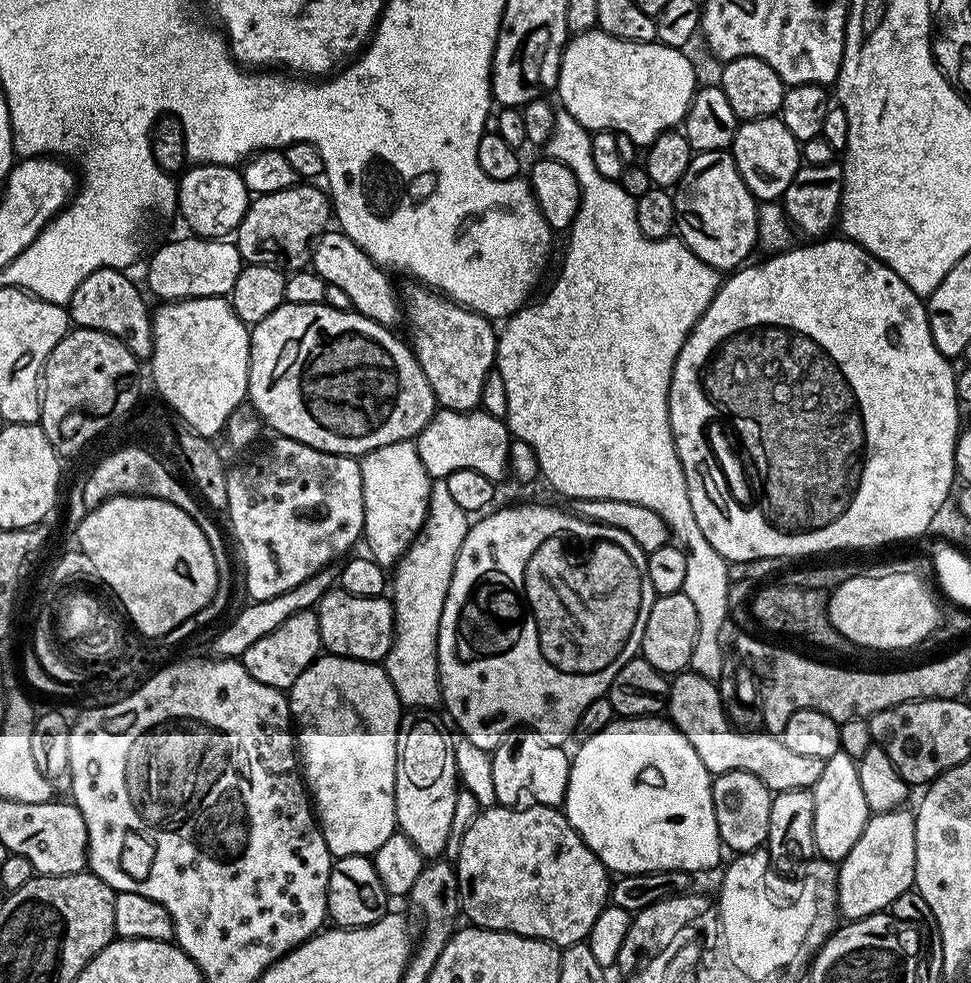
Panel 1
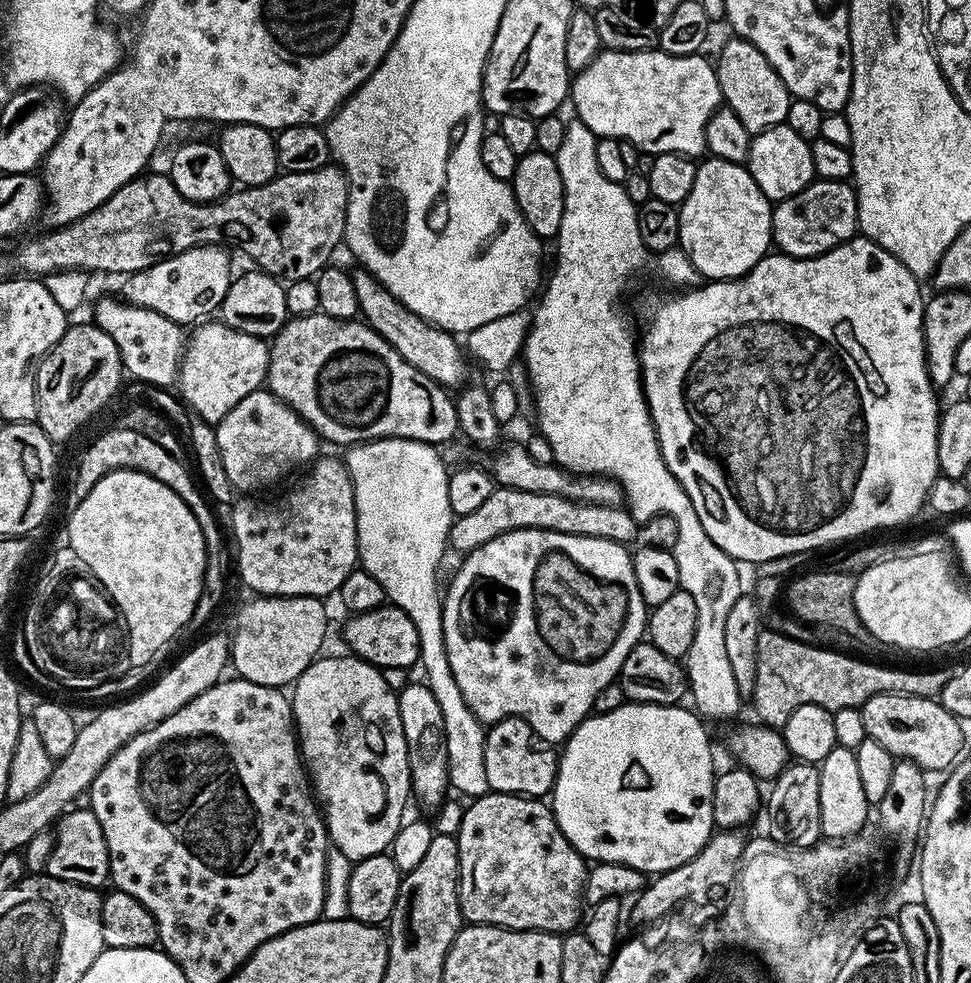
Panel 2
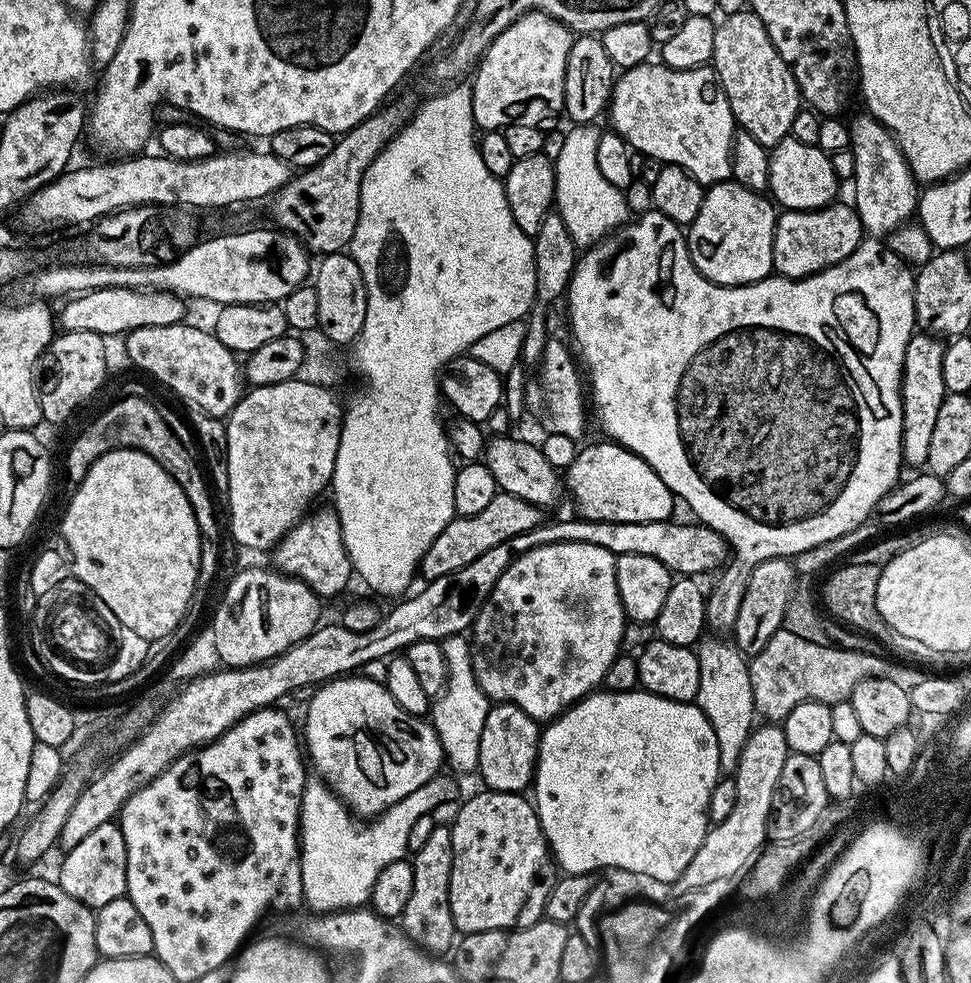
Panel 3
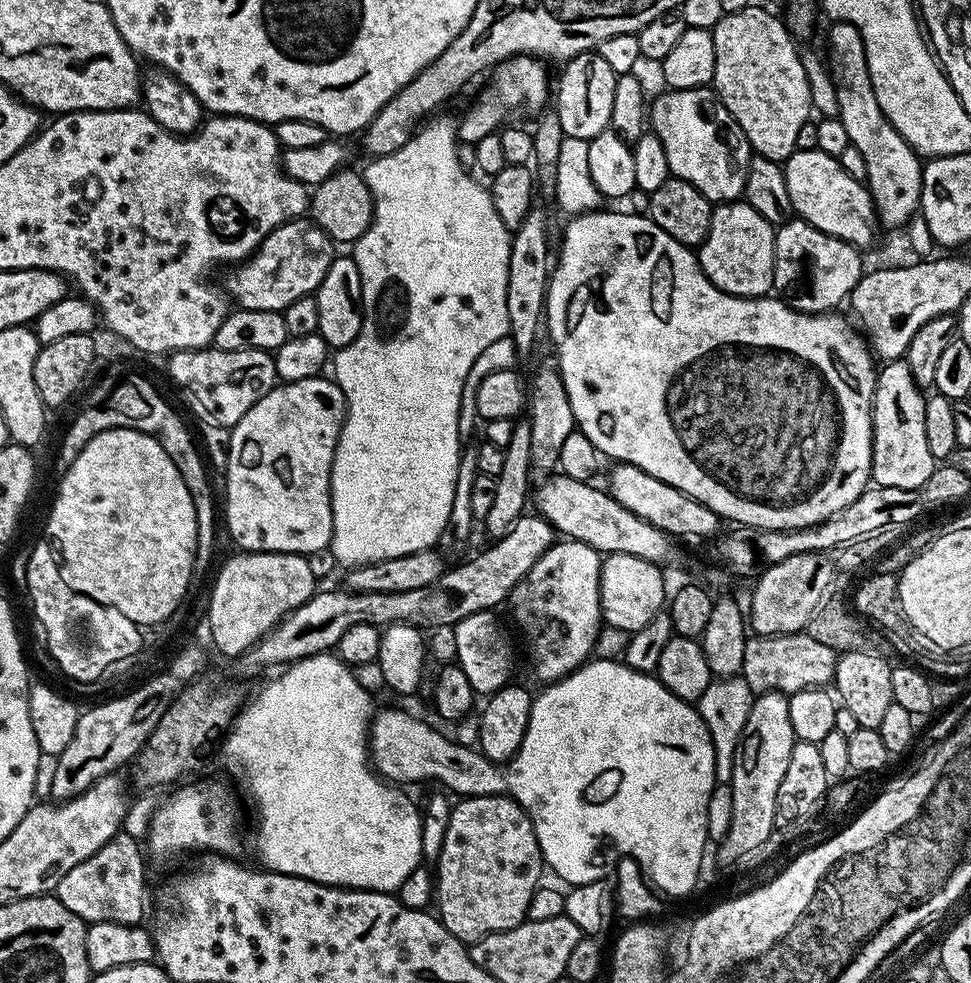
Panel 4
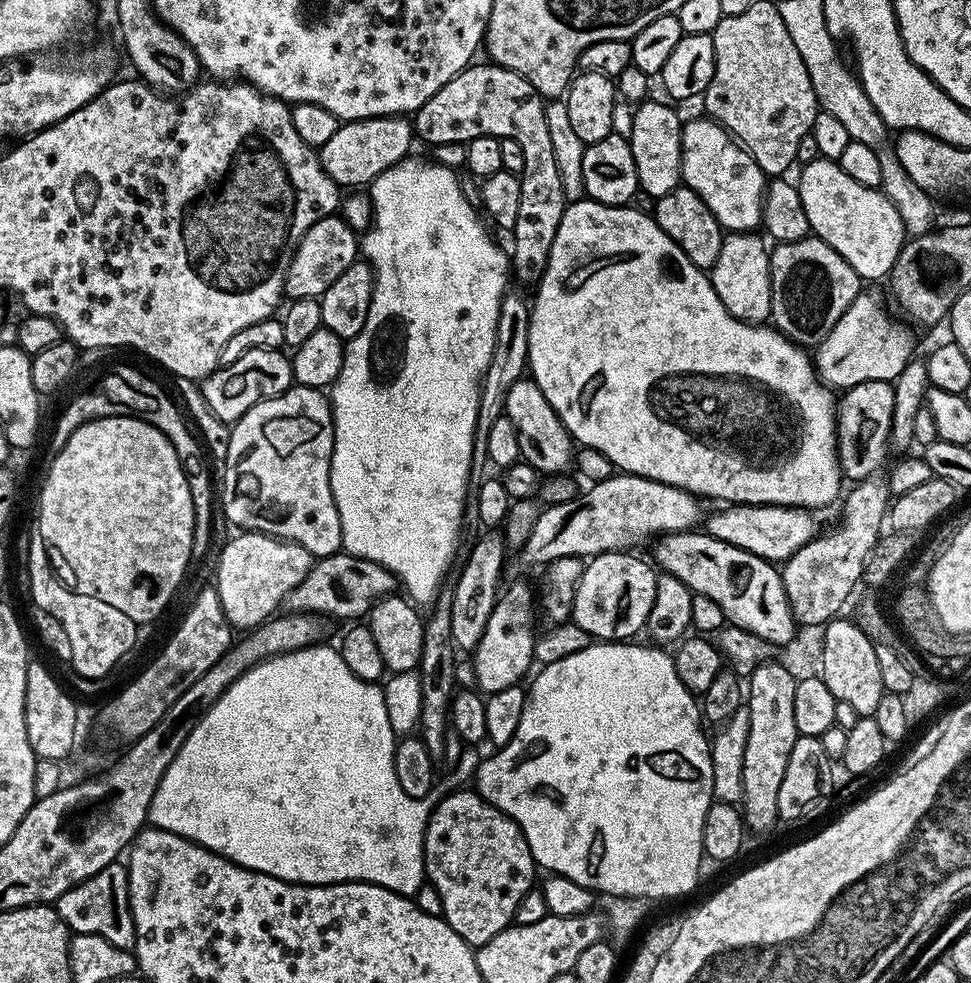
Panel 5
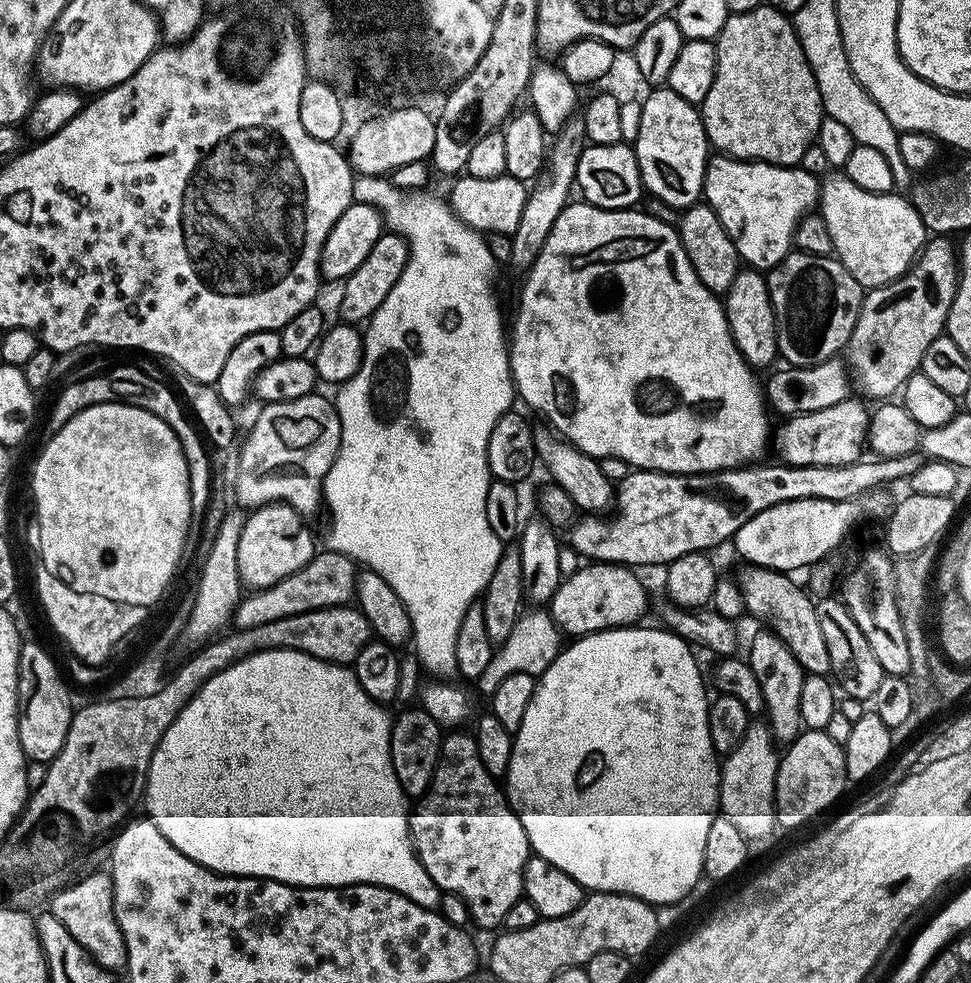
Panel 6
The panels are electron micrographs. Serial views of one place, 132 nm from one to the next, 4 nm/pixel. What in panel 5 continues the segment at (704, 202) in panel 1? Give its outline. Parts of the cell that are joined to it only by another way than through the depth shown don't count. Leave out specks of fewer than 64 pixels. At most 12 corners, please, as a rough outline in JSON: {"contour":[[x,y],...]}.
{"contour":[[728,232],[710,279],[734,318],[772,315],[769,245]]}

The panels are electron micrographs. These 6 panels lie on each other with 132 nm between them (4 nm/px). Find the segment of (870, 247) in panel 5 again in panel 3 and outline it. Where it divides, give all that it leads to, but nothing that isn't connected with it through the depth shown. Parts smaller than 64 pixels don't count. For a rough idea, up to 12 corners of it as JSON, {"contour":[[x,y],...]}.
{"contour":[[788,135],[768,154],[768,192],[784,210],[837,199],[832,157]]}

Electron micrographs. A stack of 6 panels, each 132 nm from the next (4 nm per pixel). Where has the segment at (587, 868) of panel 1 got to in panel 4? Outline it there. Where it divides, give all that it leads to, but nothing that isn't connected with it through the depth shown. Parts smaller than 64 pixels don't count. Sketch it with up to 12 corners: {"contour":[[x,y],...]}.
{"contour":[[506,794],[459,801],[434,872],[471,946],[523,924],[546,872]]}

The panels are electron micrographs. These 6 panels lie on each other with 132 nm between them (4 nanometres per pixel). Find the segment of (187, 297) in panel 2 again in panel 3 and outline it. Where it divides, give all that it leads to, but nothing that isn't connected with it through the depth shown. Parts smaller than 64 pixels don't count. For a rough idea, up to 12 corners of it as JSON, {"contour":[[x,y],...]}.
{"contour":[[103,288],[71,297],[66,332],[120,335],[185,319],[175,292]]}

